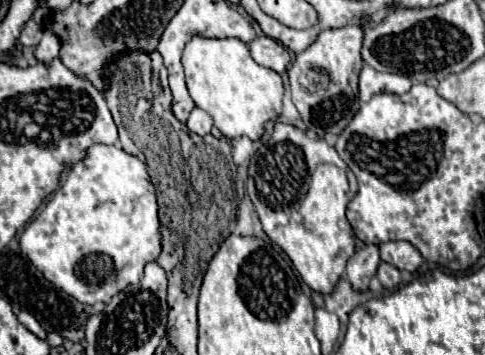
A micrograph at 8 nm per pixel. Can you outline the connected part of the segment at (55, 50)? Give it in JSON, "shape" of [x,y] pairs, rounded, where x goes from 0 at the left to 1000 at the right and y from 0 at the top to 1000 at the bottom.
{"shape":[[[93,85],[85,118],[72,130],[72,158],[76,158],[76,169],[101,180],[109,163],[122,158],[122,141],[126,141],[126,118],[118,113],[118,101],[109,90]]]}

